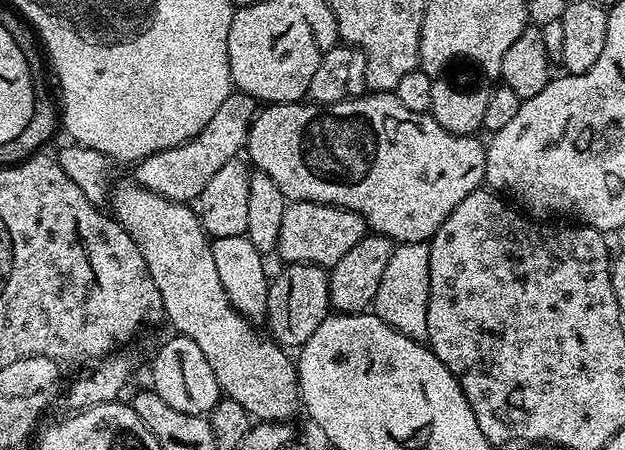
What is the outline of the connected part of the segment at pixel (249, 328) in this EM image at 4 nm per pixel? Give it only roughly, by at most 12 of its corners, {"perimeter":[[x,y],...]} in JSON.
{"perimeter":[[133,180],[112,217],[167,322],[257,422],[301,406],[294,359],[227,300],[192,205]]}

